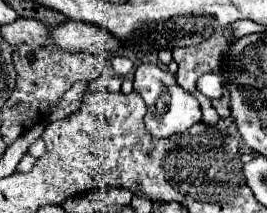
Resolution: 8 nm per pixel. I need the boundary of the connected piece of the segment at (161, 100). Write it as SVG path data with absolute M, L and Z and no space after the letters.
M140 64L136 68L136 76L134 76L134 88L142 94L148 112L144 116L146 128L152 136L156 138L164 138L164 136L172 136L172 132L184 132L184 128L190 128L192 124L202 120L202 112L200 112L200 104L198 100L188 94L186 90L182 90L176 84L176 76L162 70L158 64Z

